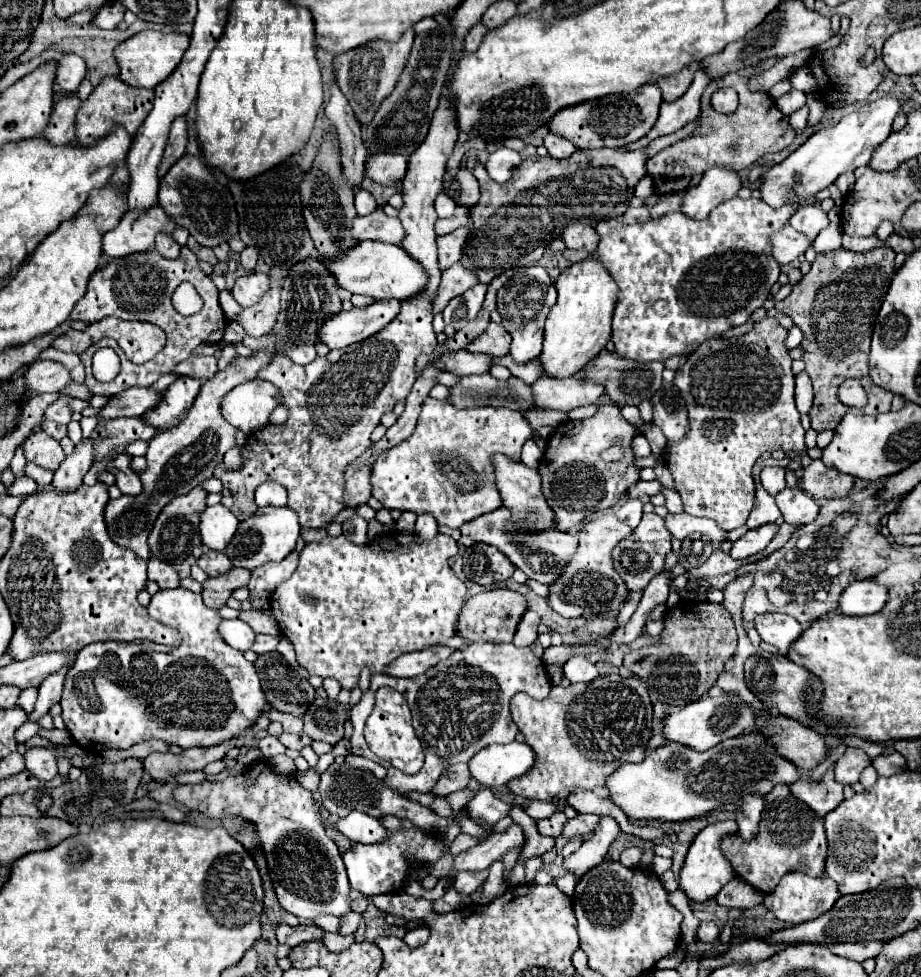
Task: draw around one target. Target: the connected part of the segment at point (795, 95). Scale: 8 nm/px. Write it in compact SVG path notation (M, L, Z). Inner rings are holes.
M790 89L786 95L782 95L780 99L776 99L776 107L784 113L784 115L792 115L794 111L802 109L806 105L806 93Z

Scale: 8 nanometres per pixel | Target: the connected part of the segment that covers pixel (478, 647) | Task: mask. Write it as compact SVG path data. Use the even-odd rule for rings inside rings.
M472 641L466 649L454 651L448 659L440 661L436 667L412 679L396 679L372 673L368 691L362 695L360 703L354 705L350 711L350 721L354 723L354 735L350 737L352 753L384 765L388 769L386 785L396 789L398 793L402 795L406 795L408 791L428 793L448 765L458 761L468 761L474 753L478 753L478 749L484 749L486 745L514 741L518 727L510 717L508 703L516 693L524 691L530 697L542 701L548 697L550 687L552 685L546 679L544 663L540 657L536 657L530 651L530 647L516 647L512 643L490 643L490 641ZM382 685L396 685L396 691L400 691L410 705L414 717L414 729L426 757L424 767L414 775L398 771L388 761L376 757L366 745L364 723L372 713L374 693Z

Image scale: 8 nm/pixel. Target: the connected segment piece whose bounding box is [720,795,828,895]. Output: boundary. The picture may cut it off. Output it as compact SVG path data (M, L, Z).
M788 795L764 807L758 835L754 835L752 841L746 841L734 833L722 839L720 849L740 879L750 883L756 891L768 895L776 889L780 877L788 871L804 871L812 877L824 877L824 857L828 843L824 837L822 817L818 817L800 799Z

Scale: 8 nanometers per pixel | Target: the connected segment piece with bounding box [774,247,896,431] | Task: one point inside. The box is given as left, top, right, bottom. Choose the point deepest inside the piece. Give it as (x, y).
(836, 303)

